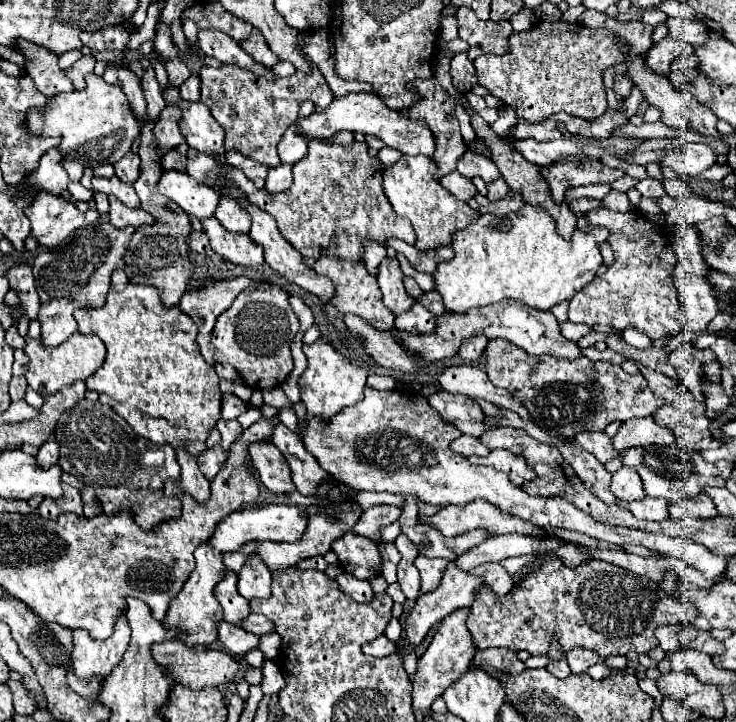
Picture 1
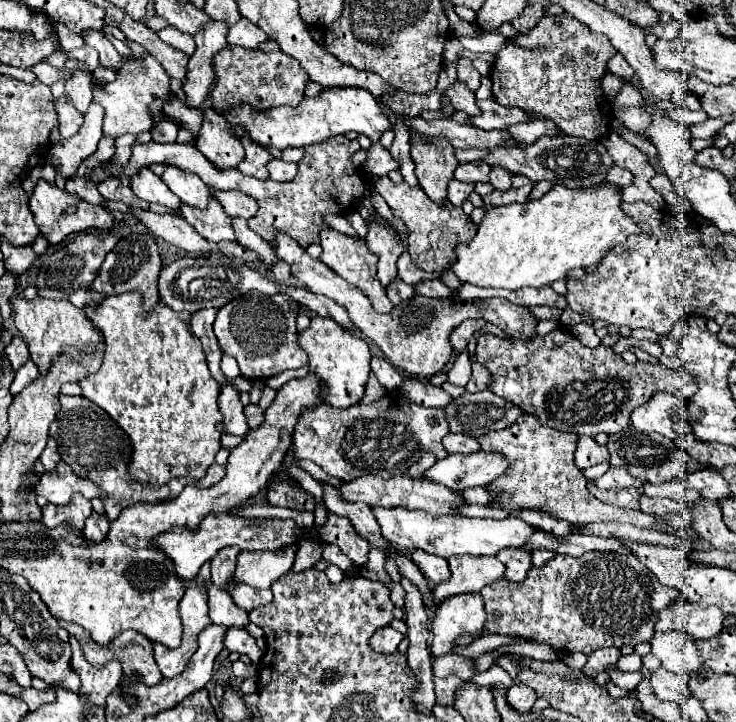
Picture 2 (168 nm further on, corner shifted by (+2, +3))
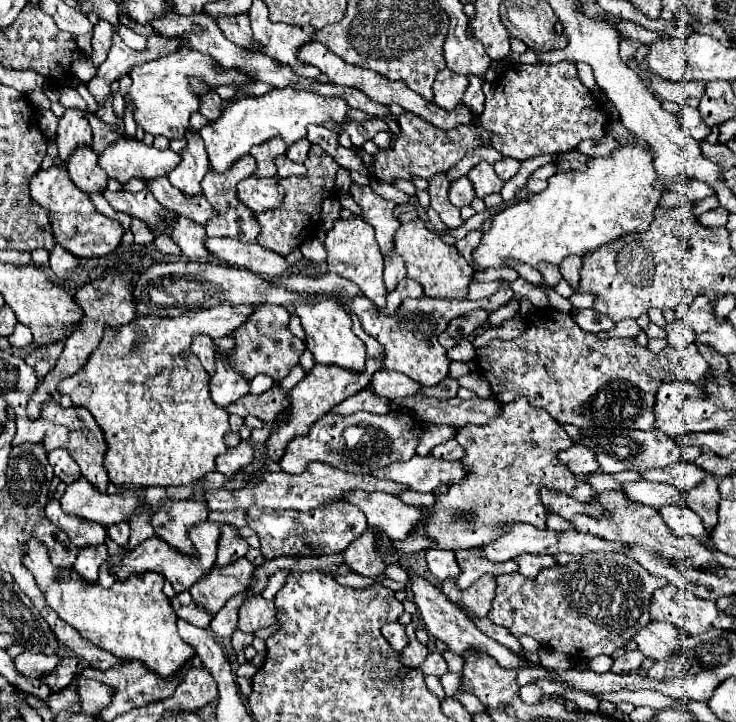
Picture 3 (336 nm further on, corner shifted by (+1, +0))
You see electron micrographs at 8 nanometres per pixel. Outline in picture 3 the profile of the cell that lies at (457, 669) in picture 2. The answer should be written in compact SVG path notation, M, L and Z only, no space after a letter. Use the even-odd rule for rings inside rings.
M435 651L435 653L429 653L429 655L427 655L427 659L423 661L421 669L423 669L425 675L435 675L435 677L439 677L439 675L445 675L445 673L447 673L447 663L445 663L443 655Z

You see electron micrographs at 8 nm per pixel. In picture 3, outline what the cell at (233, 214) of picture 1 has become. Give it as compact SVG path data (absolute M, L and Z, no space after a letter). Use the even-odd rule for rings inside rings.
M247 177L237 185L237 199L257 215L281 205L283 191L277 185L277 177L271 179Z

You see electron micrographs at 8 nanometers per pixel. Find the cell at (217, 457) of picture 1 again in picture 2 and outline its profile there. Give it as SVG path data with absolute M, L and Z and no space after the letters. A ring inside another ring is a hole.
M212 464L212 466L208 468L206 476L204 476L204 478L200 478L200 480L196 480L194 484L198 484L198 486L212 486L212 484L220 482L220 480L224 478L224 474L226 474L226 468L224 468L224 466Z

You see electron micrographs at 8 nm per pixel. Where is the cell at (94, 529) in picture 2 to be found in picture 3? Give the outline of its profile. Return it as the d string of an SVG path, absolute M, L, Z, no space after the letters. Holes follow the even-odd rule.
M101 543L97 547L81 547L79 549L79 555L77 555L77 561L75 561L75 571L83 577L83 579L89 579L89 581L97 581L97 575L99 575L99 567L101 563L105 563L109 557L107 553L107 545Z

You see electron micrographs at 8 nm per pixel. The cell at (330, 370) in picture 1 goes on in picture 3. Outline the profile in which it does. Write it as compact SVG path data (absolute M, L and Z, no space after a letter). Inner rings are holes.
M315 299L313 303L301 303L301 307L295 309L301 317L303 329L305 329L305 345L307 351L313 353L313 361L319 365L337 365L351 373L365 371L365 343L353 333L351 315L347 309L337 303L335 299Z

